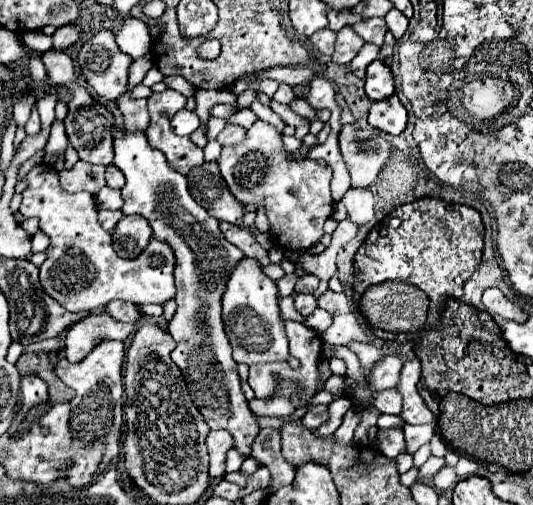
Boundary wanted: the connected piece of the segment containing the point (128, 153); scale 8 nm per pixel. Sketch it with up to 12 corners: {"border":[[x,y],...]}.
{"border":[[114,127],[122,213],[174,249],[178,345],[210,429],[258,425],[220,317],[244,253],[144,133]]}

